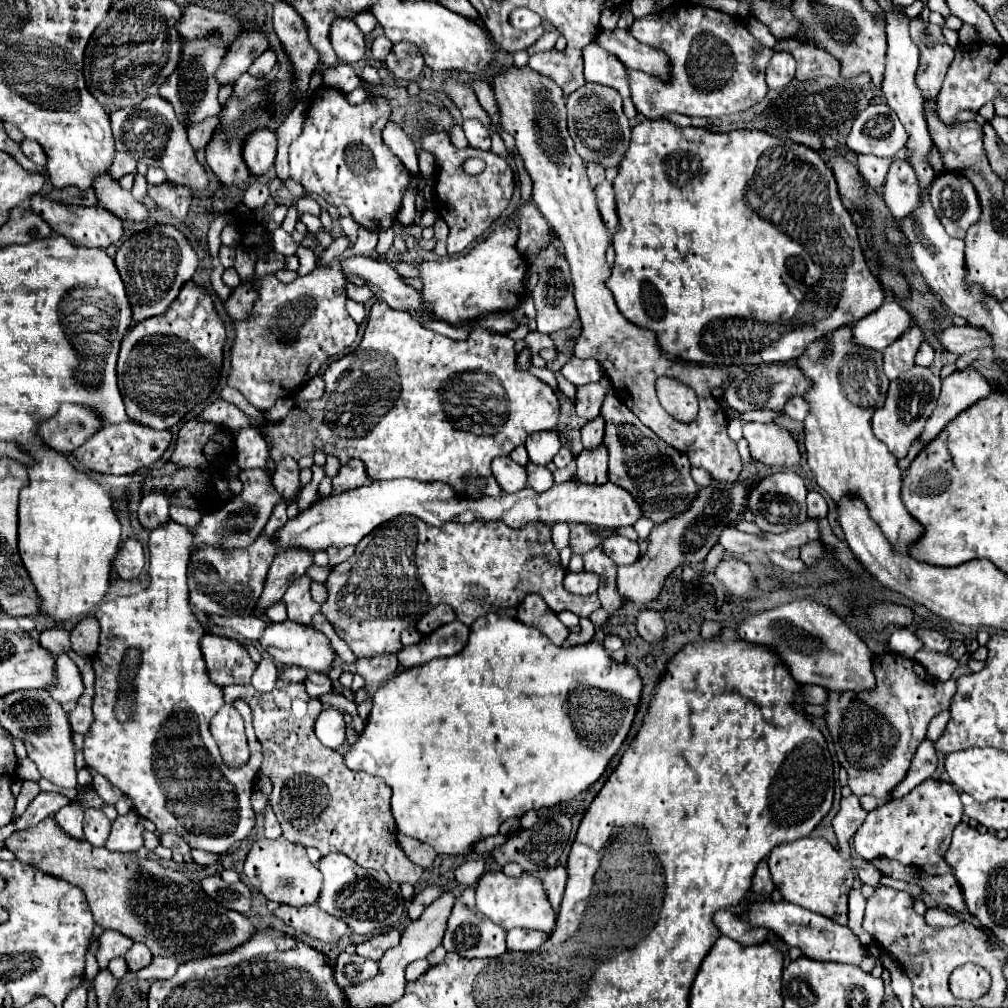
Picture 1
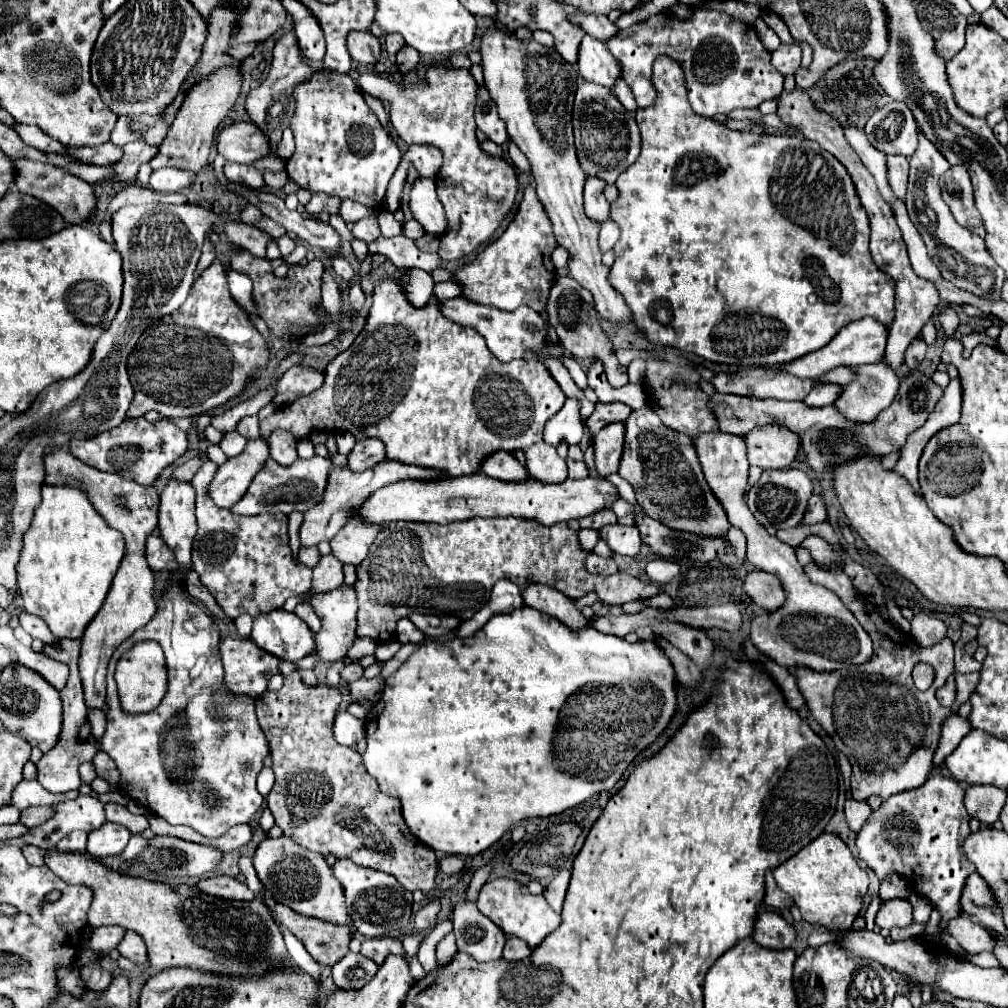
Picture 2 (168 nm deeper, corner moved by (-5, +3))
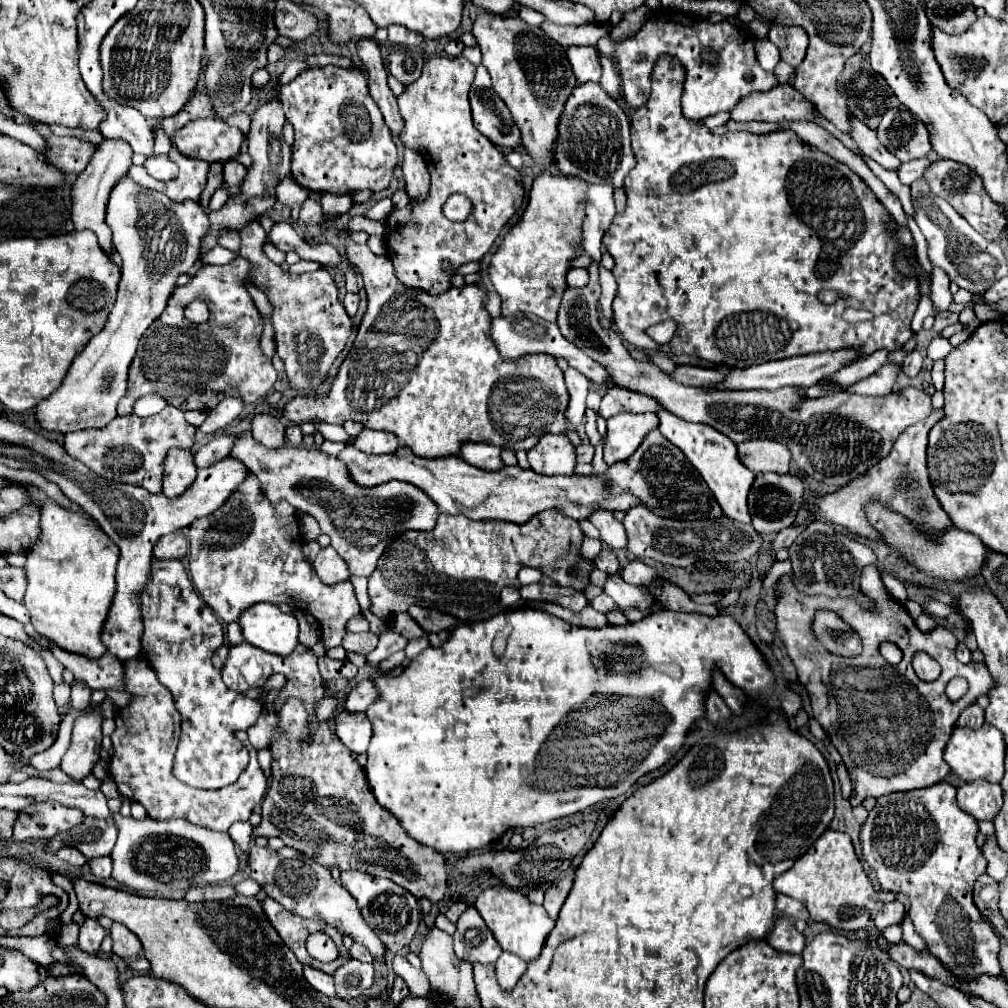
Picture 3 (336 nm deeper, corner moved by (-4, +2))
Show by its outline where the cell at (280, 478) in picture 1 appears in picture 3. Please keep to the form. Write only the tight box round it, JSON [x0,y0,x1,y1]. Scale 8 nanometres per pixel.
[250,412,284,448]

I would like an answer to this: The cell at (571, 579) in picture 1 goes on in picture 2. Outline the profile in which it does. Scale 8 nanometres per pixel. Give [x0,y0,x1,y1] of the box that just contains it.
[585,555,617,577]

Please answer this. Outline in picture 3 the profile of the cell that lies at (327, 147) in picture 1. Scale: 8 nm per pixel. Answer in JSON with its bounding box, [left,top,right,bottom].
[278,66,398,194]

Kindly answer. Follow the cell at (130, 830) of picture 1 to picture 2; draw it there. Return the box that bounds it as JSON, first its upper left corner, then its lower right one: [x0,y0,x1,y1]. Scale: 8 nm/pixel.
[87,821,131,859]

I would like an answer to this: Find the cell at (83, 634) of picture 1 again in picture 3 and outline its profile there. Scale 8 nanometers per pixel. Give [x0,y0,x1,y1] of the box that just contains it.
[72,682,92,710]

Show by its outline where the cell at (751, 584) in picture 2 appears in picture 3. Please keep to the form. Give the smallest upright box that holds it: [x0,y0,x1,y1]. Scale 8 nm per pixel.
[774,566,996,806]

